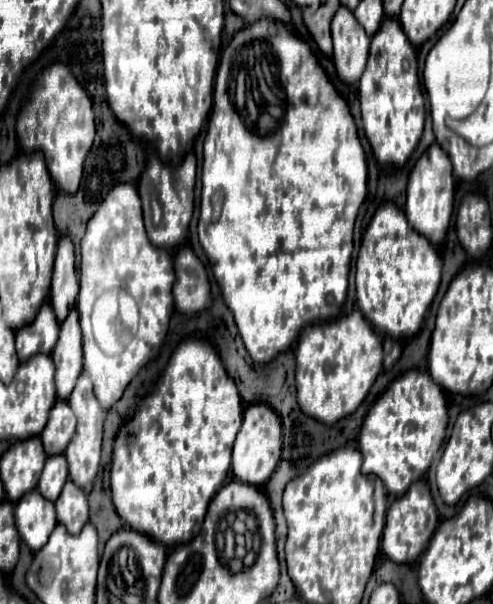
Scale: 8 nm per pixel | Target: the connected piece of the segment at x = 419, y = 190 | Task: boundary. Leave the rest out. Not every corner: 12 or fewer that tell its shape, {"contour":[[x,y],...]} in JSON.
{"contour":[[432,145],[408,181],[412,229],[442,245],[452,219],[452,163]]}

